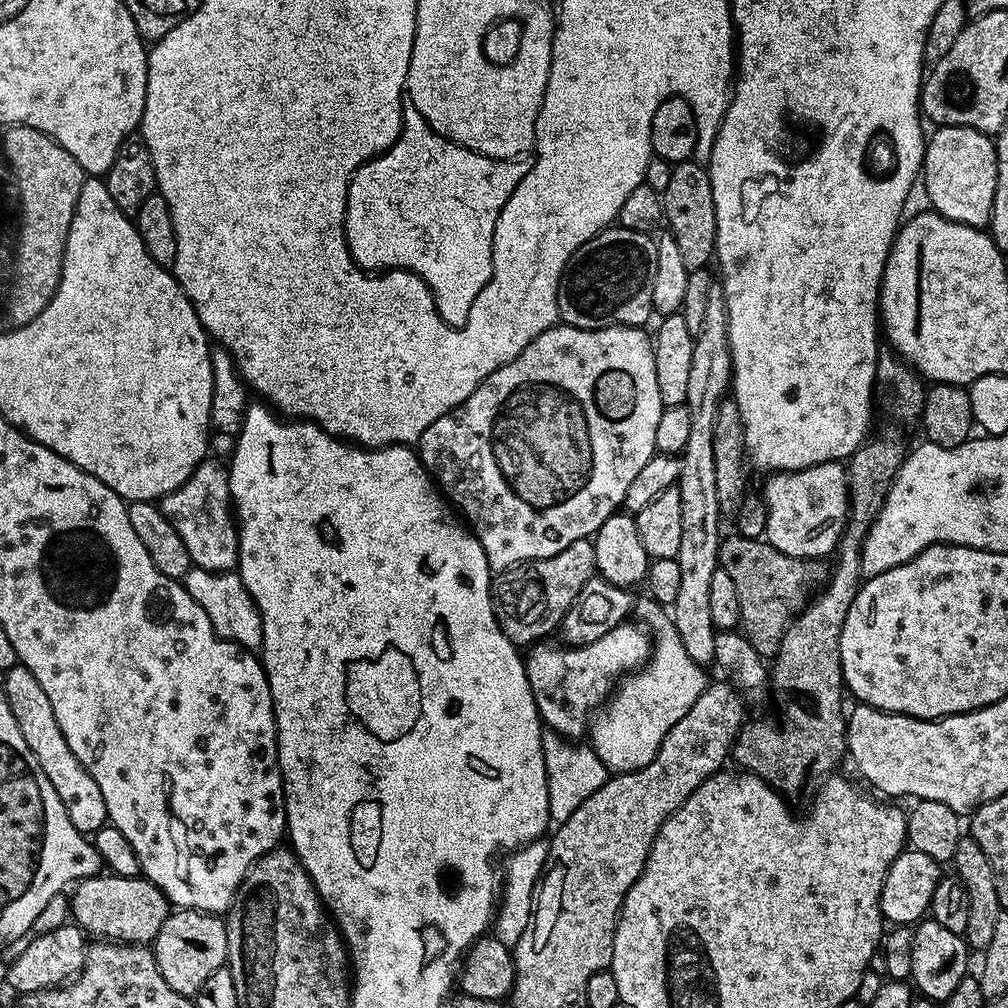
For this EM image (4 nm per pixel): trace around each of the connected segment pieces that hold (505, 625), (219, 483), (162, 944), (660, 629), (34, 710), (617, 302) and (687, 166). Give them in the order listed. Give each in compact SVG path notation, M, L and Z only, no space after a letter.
M591 539L575 540L550 558L528 560L504 570L492 582L492 609L500 629L517 646L555 633L582 586L596 575L596 546Z
M205 458L180 488L159 501L158 507L186 542L193 565L212 572L231 572L240 558L240 533L234 519L232 495L228 489L228 469L219 459Z
M176 910L162 922L162 928L158 930L154 941L154 955L156 965L166 978L166 986L178 994L192 998L198 990L202 990L202 982L214 974L214 970L225 967L228 962L228 926L219 915L210 912L197 912L195 910Z
M651 598L637 599L634 604L635 615L640 615L646 623L652 627L651 639L654 643L650 648L650 655L646 663L639 670L625 675L619 681L615 689L616 697L607 701L608 709L600 717L593 719L590 724L590 745L596 752L601 762L608 768L609 773L619 774L622 772L636 772L639 768L645 768L656 757L662 741L669 730L694 706L702 694L702 690L708 687L709 677L704 677L705 669L690 658L686 652L686 646L682 646L682 638L678 638L678 630L672 624L672 617L666 611L665 605L656 603Z
M19 662L7 669L3 676L2 691L10 706L10 714L14 714L14 722L18 722L22 738L26 738L26 746L30 746L30 754L34 754L34 758L38 760L42 774L50 778L50 786L58 790L58 798L62 798L62 806L66 806L70 822L74 822L79 832L95 834L109 823L106 802L102 802L102 790L98 790L98 782L90 778L82 762L74 758L74 750L66 746L66 738L62 738L62 730L58 726L58 718L54 718L50 698L46 698L46 690L42 690L38 678L34 678L34 674L30 674L30 670Z
M609 226L600 232L594 238L590 238L590 242L586 242L579 248L574 255L568 260L568 264L564 268L564 273L560 279L558 286L558 310L560 311L560 320L565 324L574 326L575 328L613 328L616 324L631 324L633 326L647 325L647 320L654 316L652 310L652 298L654 296L654 273L658 270L658 246L656 240L647 232L639 232L638 230L626 230L619 226Z
M691 159L671 165L670 182L662 193L666 228L678 244L678 254L682 254L682 262L688 273L708 268L716 254L716 207L712 180L707 167L703 163L696 163L695 159Z

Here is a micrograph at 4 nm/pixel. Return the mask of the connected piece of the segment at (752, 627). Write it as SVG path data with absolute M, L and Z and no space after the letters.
M725 535L721 539L718 567L726 570L726 574L730 574L730 578L737 585L742 635L750 642L750 646L754 646L759 656L772 658L779 650L780 639L784 637L784 631L792 623L794 614L803 612L810 603L810 597L817 591L816 583L820 580L820 568L816 564L819 563L812 558L782 554L782 550L774 550L774 546L770 546L767 542L761 543L759 539L751 536L735 535Z

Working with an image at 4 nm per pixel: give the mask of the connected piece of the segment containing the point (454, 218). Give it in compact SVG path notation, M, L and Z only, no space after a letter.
M408 106L404 110L404 124L400 129L400 137L392 143L392 147L386 152L375 156L373 160L367 160L360 165L352 175L352 181L348 183L348 205L344 215L344 237L348 240L348 249L352 255L352 260L359 268L367 270L372 274L380 274L385 270L399 270L404 274L411 274L422 278L426 286L432 291L432 296L436 299L436 309L440 317L452 328L463 328L468 322L468 315L478 298L478 294L487 286L492 277L492 247L494 246L494 230L500 217L500 212L506 206L506 202L514 194L518 182L526 178L526 174L532 169L533 157L525 154L515 160L499 160L490 158L486 154L478 154L469 148L463 148L461 144L455 144L446 136L440 136L418 114L418 110Z

